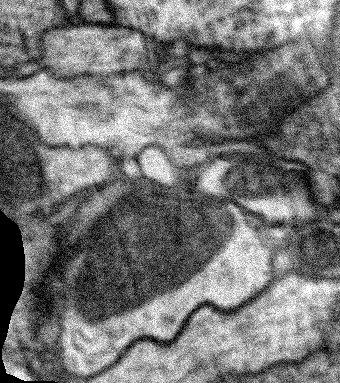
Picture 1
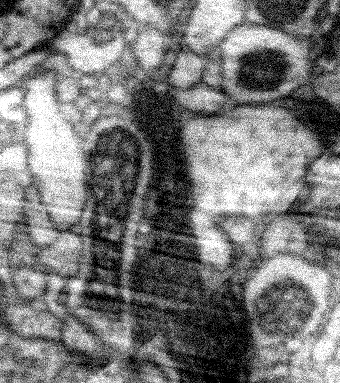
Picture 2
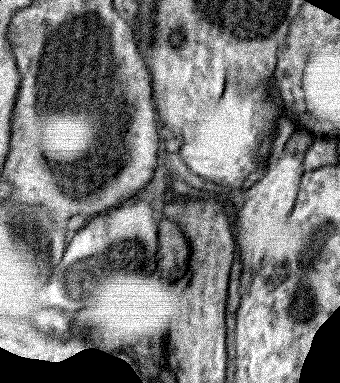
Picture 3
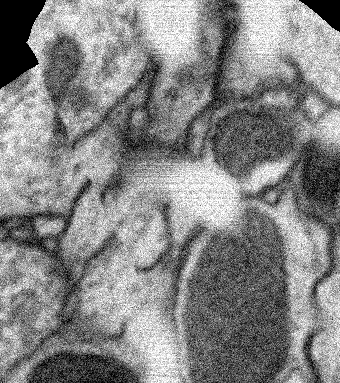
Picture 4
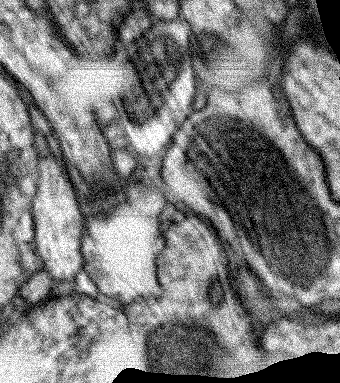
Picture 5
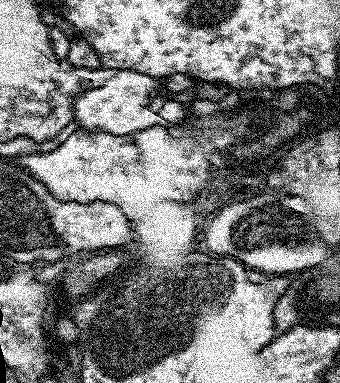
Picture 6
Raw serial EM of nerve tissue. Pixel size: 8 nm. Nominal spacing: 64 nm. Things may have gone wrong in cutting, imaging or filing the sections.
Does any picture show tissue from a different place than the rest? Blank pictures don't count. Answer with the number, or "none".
2

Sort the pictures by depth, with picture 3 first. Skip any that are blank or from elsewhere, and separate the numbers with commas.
3, 5, 4, 6, 1

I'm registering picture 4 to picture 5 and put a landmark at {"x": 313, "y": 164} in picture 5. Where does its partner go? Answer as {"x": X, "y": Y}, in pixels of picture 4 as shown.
{"x": 306, "y": 315}

